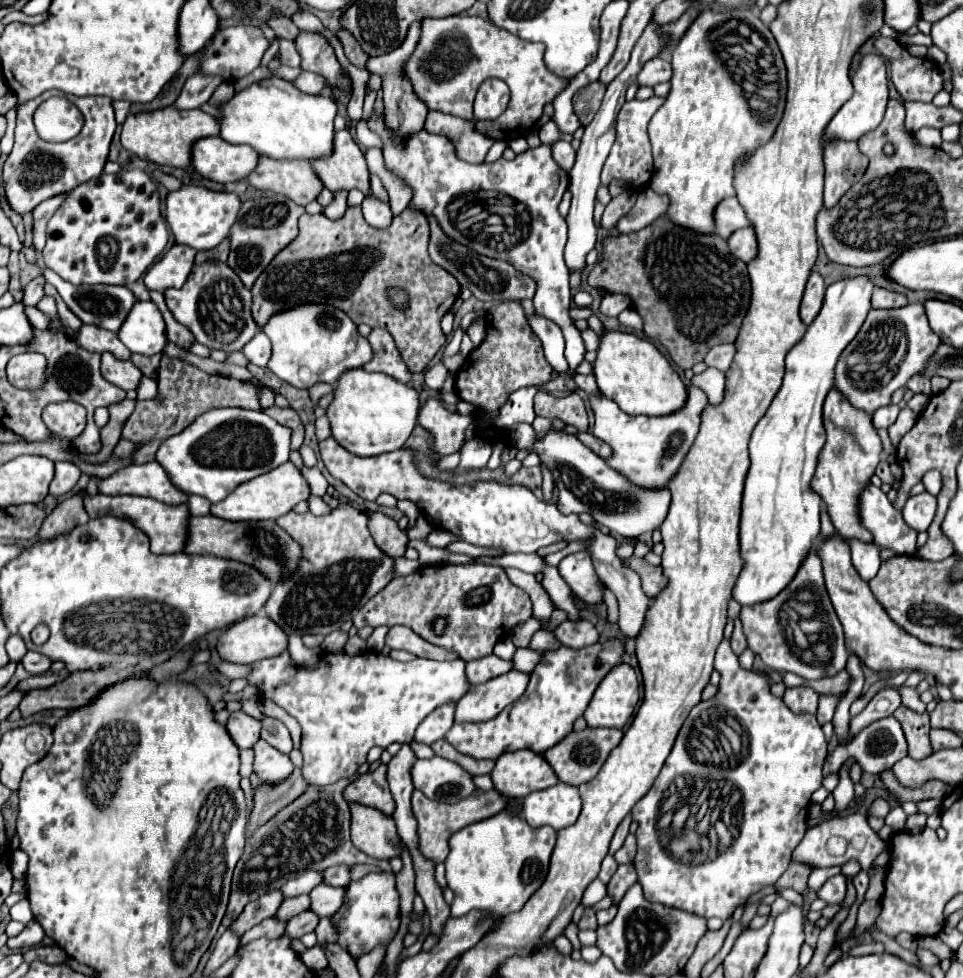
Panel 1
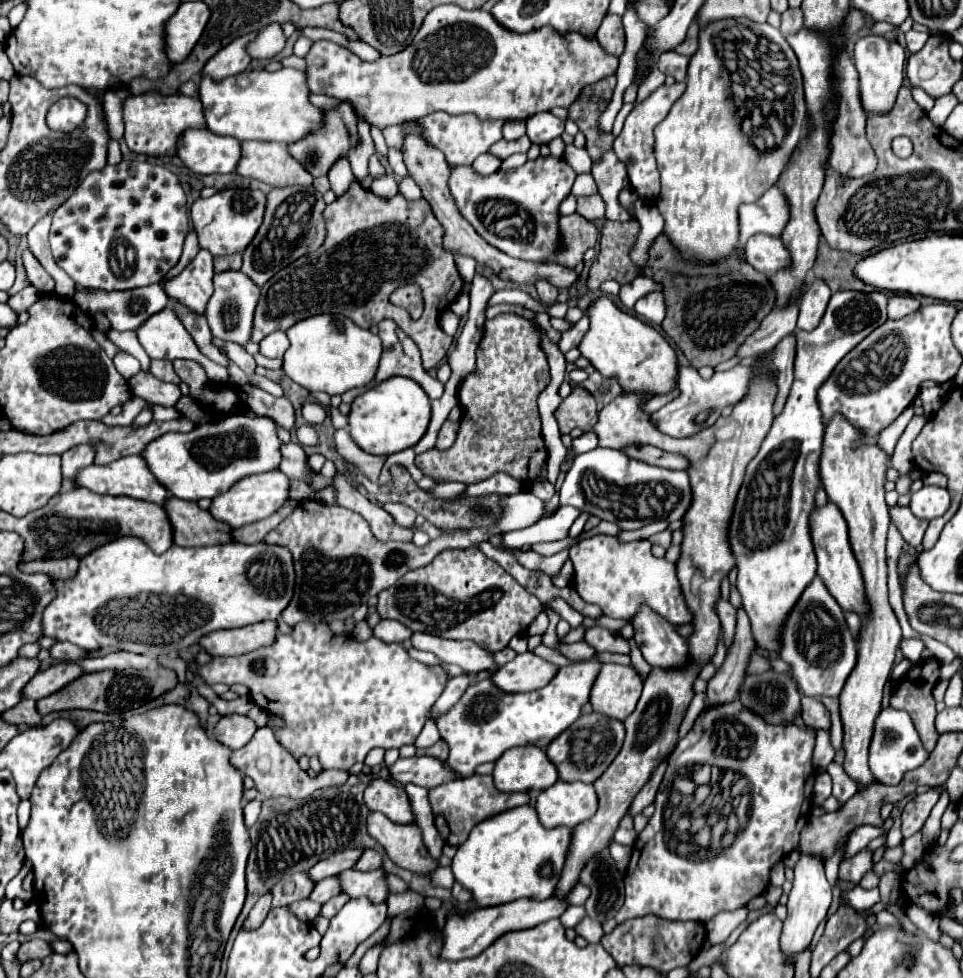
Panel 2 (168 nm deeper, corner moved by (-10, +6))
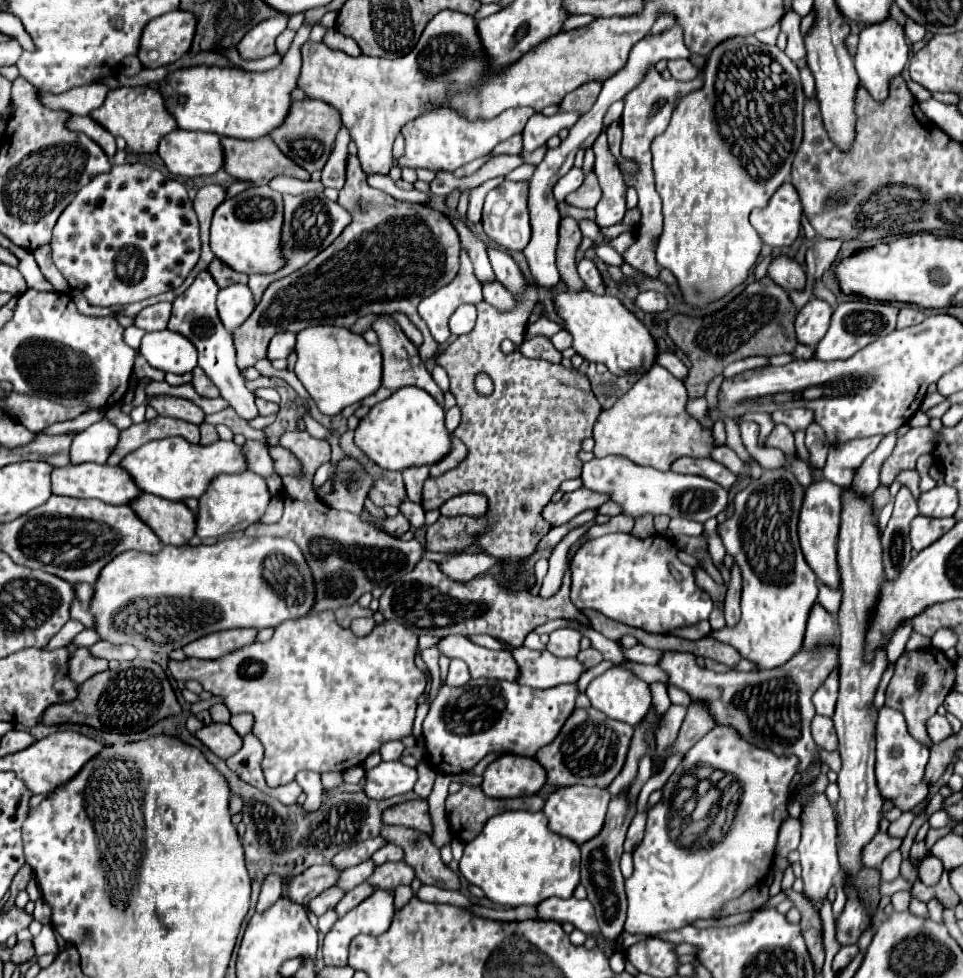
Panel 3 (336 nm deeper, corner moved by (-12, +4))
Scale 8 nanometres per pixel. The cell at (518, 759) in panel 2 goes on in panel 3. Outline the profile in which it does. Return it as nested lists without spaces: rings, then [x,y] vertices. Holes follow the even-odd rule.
[[[503,754],[487,766],[481,788],[491,798],[513,798],[533,796],[545,782],[547,772],[535,758]]]

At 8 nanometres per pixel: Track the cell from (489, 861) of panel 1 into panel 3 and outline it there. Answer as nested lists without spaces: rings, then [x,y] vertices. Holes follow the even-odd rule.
[[[503,812],[487,820],[479,836],[465,844],[463,858],[459,860],[459,872],[469,882],[479,886],[485,896],[501,906],[537,906],[541,900],[559,896],[569,898],[579,884],[579,846],[573,844],[573,840],[567,840],[565,836],[557,836],[555,832],[549,832],[547,818],[543,812]]]

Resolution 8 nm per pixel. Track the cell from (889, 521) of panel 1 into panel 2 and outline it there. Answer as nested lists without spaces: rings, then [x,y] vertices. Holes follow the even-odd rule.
[[[893,506],[891,508],[891,520],[899,528],[899,532],[901,532],[901,536],[905,538],[907,544],[911,544],[913,548],[921,546],[921,540],[923,540],[923,534],[925,534],[927,526],[929,526],[929,520],[915,518],[913,512],[907,506],[905,508]]]

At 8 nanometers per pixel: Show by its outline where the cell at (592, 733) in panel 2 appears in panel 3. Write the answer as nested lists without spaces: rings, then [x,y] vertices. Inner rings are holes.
[[[575,708],[567,724],[561,728],[559,736],[543,750],[539,750],[535,758],[547,770],[547,782],[553,786],[585,784],[585,786],[605,788],[623,768],[631,734],[633,734],[633,726],[611,720],[595,708],[587,708],[587,710]]]

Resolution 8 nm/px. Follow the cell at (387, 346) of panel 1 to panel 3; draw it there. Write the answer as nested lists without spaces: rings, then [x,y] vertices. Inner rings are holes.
[[[379,318],[373,322],[371,328],[377,332],[379,346],[383,352],[383,386],[389,390],[397,390],[403,386],[417,384],[425,388],[441,404],[443,392],[427,374],[427,370],[421,372],[421,376],[415,374],[415,366],[425,364],[419,360],[417,346],[403,334],[399,324],[391,318]]]

